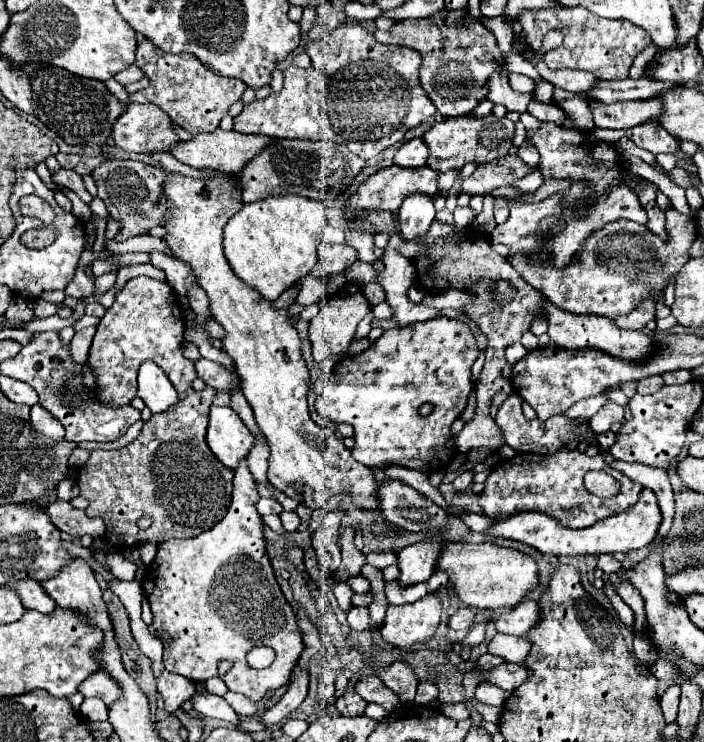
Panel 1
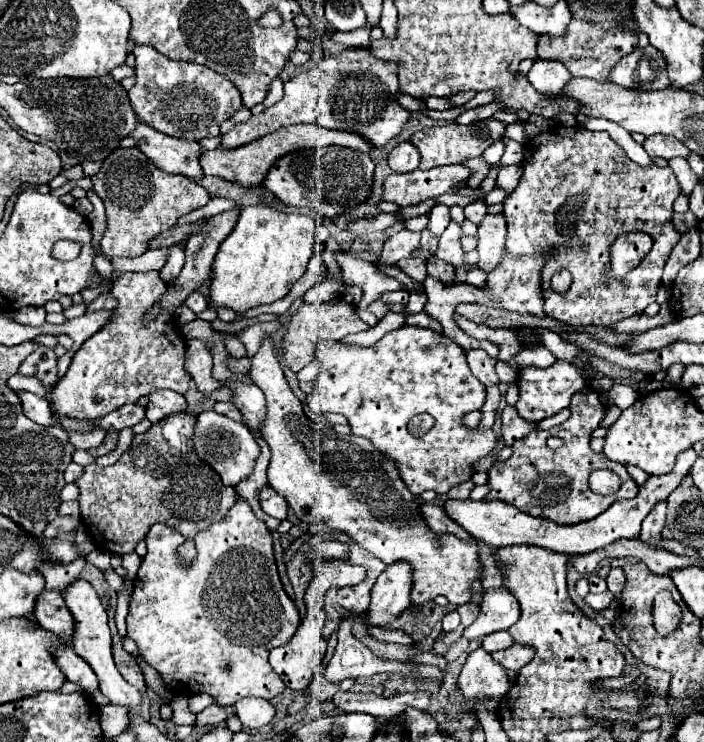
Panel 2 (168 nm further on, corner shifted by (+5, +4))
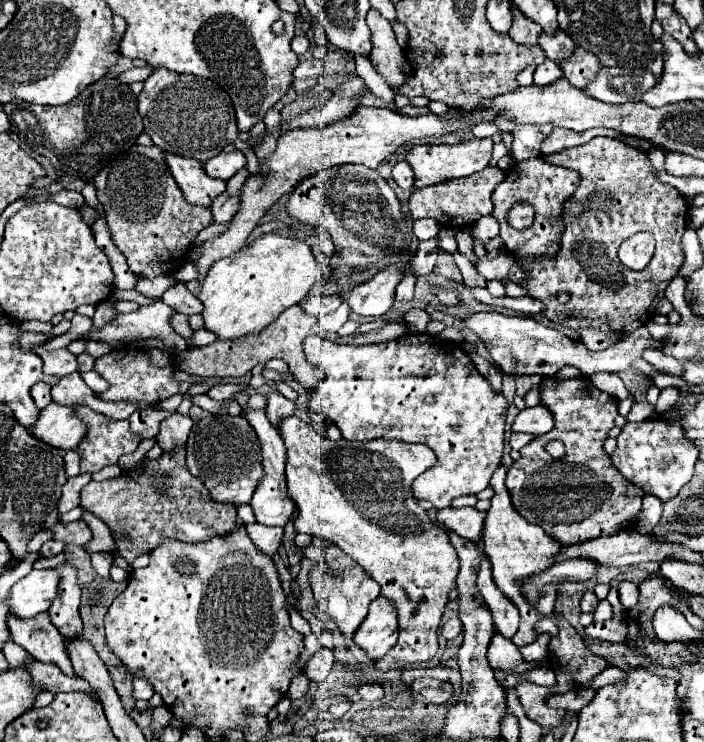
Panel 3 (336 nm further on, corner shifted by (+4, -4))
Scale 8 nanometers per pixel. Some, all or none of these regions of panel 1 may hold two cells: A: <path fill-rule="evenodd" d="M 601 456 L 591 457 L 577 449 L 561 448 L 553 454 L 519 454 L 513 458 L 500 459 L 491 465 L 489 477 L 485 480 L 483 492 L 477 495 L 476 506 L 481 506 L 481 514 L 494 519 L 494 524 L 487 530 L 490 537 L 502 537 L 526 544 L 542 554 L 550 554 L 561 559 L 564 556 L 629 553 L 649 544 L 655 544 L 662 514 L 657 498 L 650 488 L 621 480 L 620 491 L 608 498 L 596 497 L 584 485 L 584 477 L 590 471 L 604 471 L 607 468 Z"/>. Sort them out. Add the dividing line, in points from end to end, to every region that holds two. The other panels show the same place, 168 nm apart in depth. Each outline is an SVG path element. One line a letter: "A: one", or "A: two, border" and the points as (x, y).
A: two, border (643, 486), (634, 504), (578, 529), (566, 527), (542, 512), (519, 512), (494, 519)

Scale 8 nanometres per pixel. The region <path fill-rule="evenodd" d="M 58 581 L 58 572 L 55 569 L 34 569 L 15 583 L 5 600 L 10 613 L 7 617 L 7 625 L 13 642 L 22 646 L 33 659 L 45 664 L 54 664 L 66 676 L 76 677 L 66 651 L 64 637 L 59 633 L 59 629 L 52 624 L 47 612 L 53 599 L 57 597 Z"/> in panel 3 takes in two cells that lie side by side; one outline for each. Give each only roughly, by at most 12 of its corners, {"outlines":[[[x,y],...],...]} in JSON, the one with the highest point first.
{"outlines":[[[34,569],[10,589],[16,618],[47,612],[57,597],[58,572]],[[48,612],[7,617],[10,638],[45,664],[76,677]]]}

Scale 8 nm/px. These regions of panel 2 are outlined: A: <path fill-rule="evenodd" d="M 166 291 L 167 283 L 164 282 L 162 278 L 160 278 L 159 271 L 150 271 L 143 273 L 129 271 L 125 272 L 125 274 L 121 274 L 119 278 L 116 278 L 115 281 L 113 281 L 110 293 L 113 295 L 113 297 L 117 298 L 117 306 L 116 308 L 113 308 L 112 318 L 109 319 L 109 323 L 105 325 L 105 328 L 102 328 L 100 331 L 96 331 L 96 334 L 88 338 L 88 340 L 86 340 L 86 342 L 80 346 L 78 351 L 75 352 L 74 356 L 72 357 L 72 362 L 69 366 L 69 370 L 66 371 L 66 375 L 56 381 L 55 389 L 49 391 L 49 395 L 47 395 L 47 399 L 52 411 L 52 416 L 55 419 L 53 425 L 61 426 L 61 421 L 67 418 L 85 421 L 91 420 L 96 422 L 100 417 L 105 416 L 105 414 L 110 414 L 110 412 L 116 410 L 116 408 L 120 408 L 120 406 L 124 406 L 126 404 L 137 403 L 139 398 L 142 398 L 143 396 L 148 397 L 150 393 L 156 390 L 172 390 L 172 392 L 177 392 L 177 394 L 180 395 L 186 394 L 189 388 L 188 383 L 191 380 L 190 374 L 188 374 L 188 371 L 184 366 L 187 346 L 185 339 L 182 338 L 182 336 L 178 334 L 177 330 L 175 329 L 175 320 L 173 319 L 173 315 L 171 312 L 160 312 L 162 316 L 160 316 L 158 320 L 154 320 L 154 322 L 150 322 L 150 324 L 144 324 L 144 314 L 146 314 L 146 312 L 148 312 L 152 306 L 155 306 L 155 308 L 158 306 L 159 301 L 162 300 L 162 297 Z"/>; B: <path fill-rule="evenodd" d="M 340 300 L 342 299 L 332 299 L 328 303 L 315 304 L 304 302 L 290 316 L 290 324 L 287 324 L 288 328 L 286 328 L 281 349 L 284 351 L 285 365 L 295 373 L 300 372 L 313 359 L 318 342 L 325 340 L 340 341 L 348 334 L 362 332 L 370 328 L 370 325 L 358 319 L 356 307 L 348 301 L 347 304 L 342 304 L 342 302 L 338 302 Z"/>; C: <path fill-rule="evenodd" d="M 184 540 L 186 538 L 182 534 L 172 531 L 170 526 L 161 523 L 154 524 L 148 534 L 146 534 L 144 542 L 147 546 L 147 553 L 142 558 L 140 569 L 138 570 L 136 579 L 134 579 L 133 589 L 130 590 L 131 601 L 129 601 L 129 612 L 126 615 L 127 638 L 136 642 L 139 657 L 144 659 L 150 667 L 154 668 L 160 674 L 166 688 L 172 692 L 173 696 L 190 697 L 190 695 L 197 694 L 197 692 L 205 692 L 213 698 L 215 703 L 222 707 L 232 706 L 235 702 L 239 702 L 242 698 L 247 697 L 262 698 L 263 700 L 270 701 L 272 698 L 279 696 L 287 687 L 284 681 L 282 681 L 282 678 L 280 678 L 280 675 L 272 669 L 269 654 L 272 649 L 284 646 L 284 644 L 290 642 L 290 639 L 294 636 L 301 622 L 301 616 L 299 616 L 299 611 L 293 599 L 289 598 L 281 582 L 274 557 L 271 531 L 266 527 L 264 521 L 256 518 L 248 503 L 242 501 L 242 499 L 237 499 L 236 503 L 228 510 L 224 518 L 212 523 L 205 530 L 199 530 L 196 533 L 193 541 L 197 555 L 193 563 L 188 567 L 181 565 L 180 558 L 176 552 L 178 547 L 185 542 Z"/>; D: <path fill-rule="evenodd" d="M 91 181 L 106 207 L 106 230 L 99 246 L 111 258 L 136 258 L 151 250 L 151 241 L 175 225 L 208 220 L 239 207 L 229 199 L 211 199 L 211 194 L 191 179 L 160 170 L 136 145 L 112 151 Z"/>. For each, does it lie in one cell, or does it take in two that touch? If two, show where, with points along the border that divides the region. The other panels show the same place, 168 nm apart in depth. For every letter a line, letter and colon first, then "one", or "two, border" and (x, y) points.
A: one
B: one
C: one
D: two, border (211, 199), (203, 206), (180, 217), (176, 222), (177, 224)

